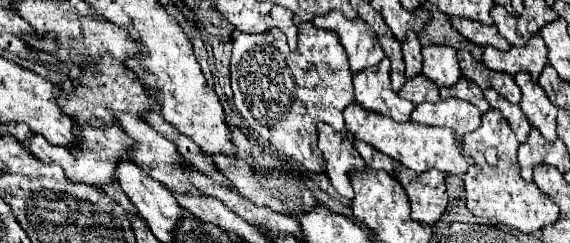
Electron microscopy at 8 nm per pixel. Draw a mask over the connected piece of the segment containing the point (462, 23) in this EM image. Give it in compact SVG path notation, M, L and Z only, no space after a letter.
M451 19L453 27L471 43L479 45L479 47L495 47L499 51L509 51L511 43L507 43L495 29L495 25L483 25L483 23L475 23L469 19Z

